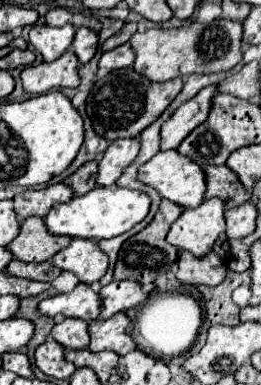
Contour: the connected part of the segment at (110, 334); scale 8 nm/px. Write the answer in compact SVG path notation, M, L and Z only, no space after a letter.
M124 312L114 314L108 320L92 320L88 326L88 332L90 332L88 350L92 352L112 350L120 356L136 350L136 344L126 330L128 324L130 324L130 318Z

